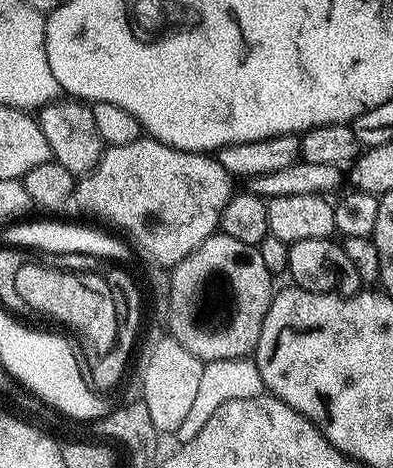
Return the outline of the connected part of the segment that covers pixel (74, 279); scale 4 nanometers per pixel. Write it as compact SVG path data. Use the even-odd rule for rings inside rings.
M22 269L21 278L18 283L23 285L23 291L28 299L34 301L39 309L44 309L44 313L56 313L56 317L64 317L64 321L79 329L84 329L88 337L92 337L93 342L99 346L99 352L105 355L111 354L116 346L116 328L118 321L115 318L114 298L110 293L105 278L99 273L84 273L85 271L46 271L45 269Z

